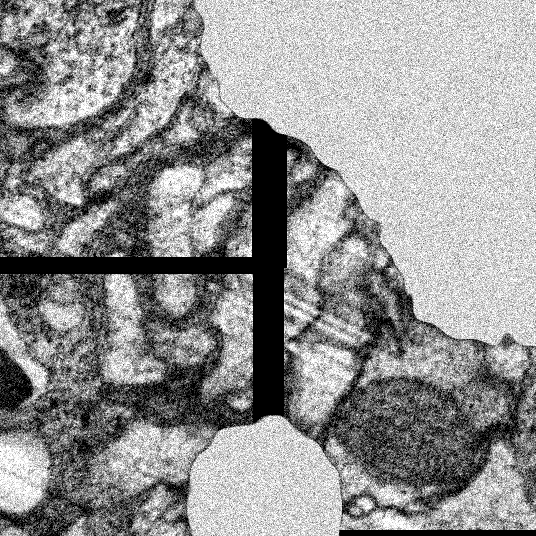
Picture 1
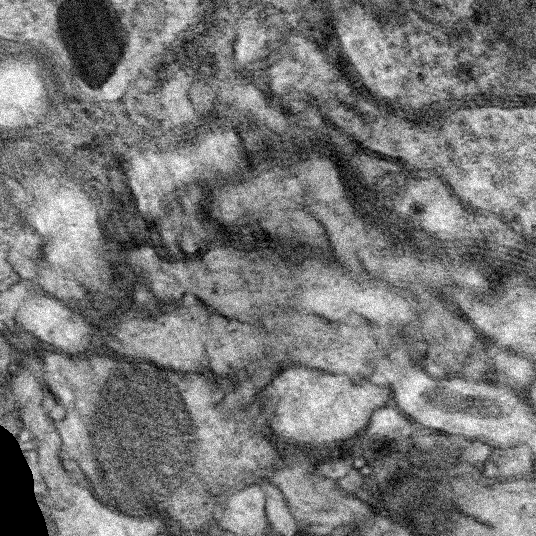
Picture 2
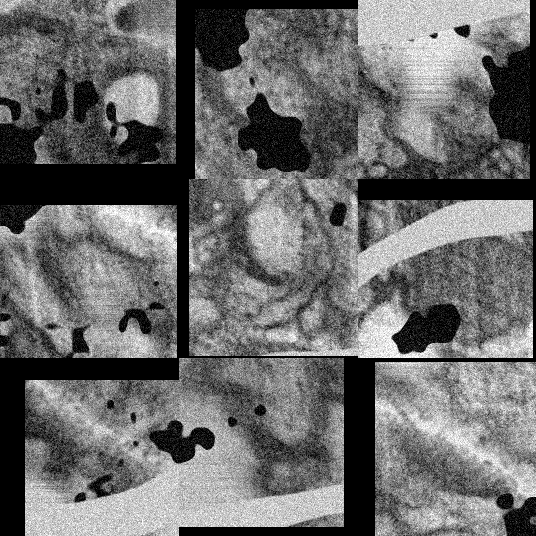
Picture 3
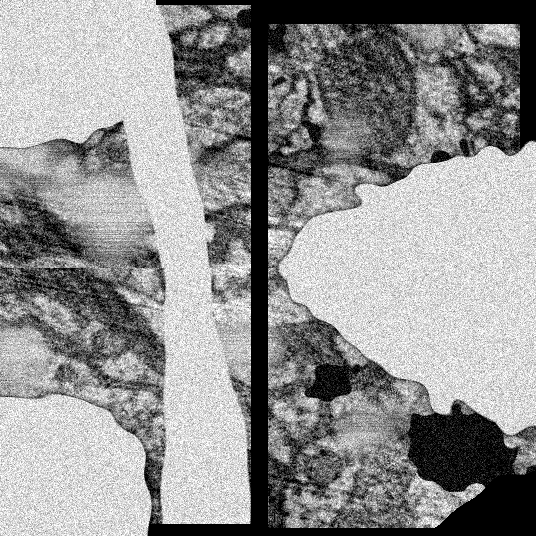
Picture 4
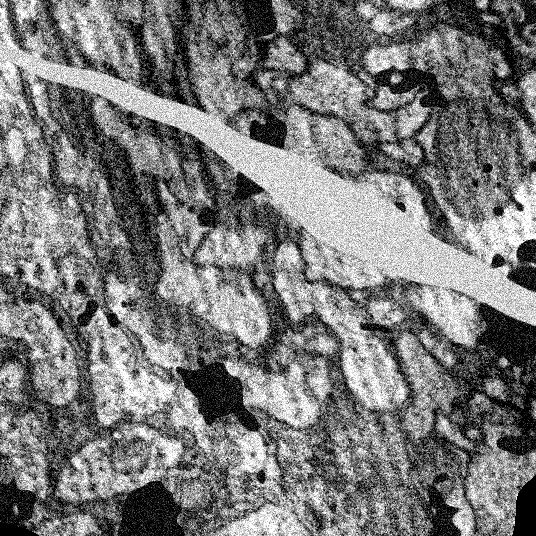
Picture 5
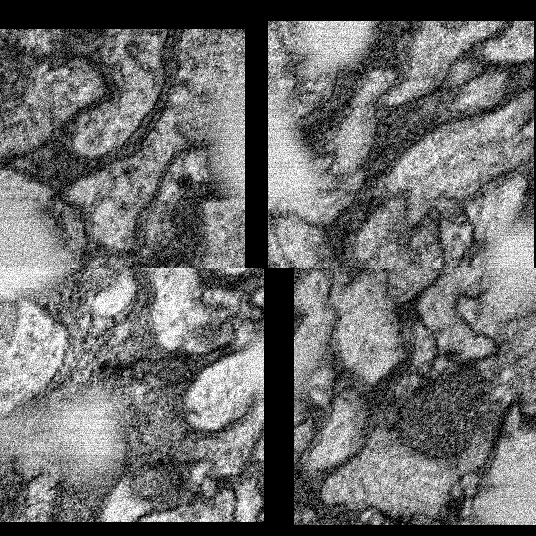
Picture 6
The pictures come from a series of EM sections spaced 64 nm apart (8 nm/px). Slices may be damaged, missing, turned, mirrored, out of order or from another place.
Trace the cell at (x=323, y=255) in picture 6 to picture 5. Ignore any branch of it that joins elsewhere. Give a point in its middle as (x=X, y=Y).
(x=228, y=246)

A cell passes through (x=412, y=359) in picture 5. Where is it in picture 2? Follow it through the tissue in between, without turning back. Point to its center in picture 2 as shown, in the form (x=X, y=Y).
(x=68, y=219)

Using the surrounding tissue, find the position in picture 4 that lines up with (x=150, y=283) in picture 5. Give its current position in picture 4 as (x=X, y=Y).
(x=143, y=334)

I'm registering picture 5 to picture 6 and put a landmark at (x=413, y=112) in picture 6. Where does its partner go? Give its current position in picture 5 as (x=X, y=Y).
(x=154, y=60)

